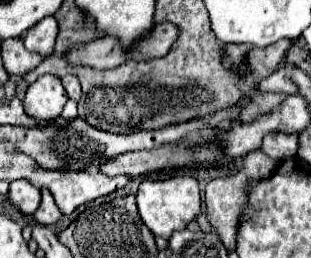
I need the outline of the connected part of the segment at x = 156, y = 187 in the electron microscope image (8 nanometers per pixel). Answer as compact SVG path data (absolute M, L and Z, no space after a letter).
M177 175L165 181L143 181L137 191L137 207L143 223L153 231L153 235L169 239L173 231L185 229L187 223L191 223L199 211L201 211L201 193L197 179L187 175Z

